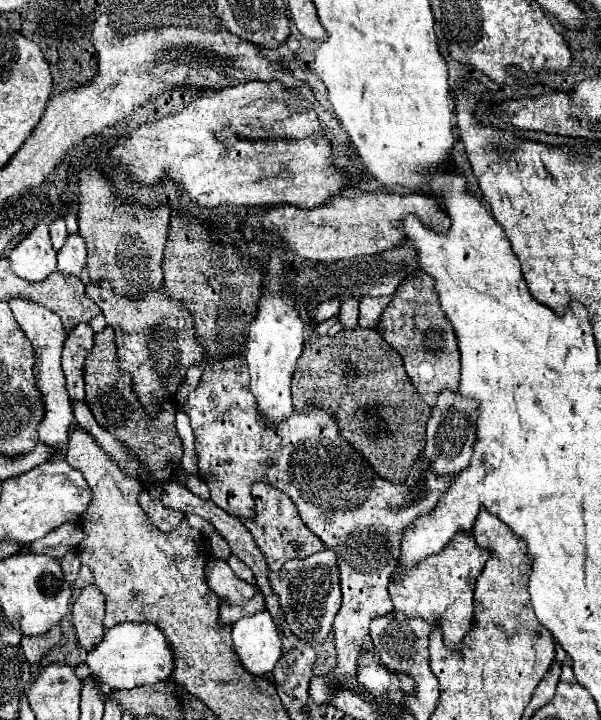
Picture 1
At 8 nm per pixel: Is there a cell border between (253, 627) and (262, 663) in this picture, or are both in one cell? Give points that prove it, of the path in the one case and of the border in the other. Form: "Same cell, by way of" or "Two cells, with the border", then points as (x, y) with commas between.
Same cell, by way of (259, 657)

